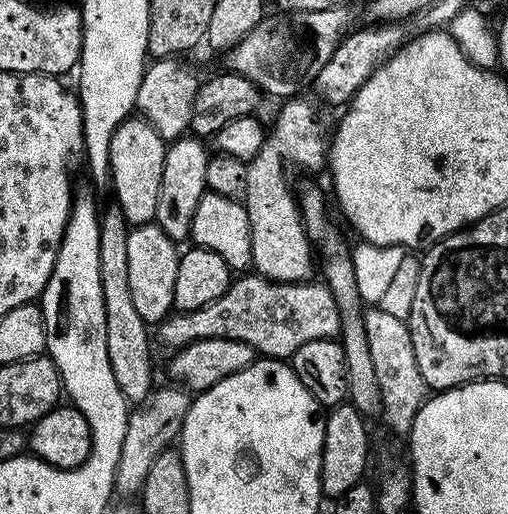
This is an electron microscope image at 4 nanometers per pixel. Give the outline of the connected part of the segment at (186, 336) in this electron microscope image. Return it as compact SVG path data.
M241 274L230 283L229 288L223 294L223 298L215 298L207 306L199 306L199 310L190 312L177 312L170 314L160 321L155 328L155 340L168 350L182 348L184 344L190 344L203 338L231 338L235 342L247 342L247 346L253 348L254 353L262 357L288 361L308 340L323 340L333 338L340 333L340 314L336 308L335 298L324 283L306 282L304 284L274 284L271 280L256 274Z

